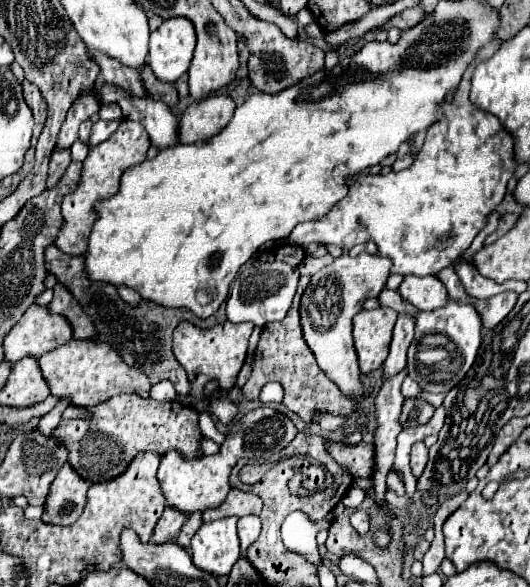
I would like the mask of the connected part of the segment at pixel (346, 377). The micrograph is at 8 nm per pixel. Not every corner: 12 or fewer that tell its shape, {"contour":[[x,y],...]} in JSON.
{"contour":[[342,255],[312,275],[300,325],[320,369],[356,403],[352,317],[390,259]]}

